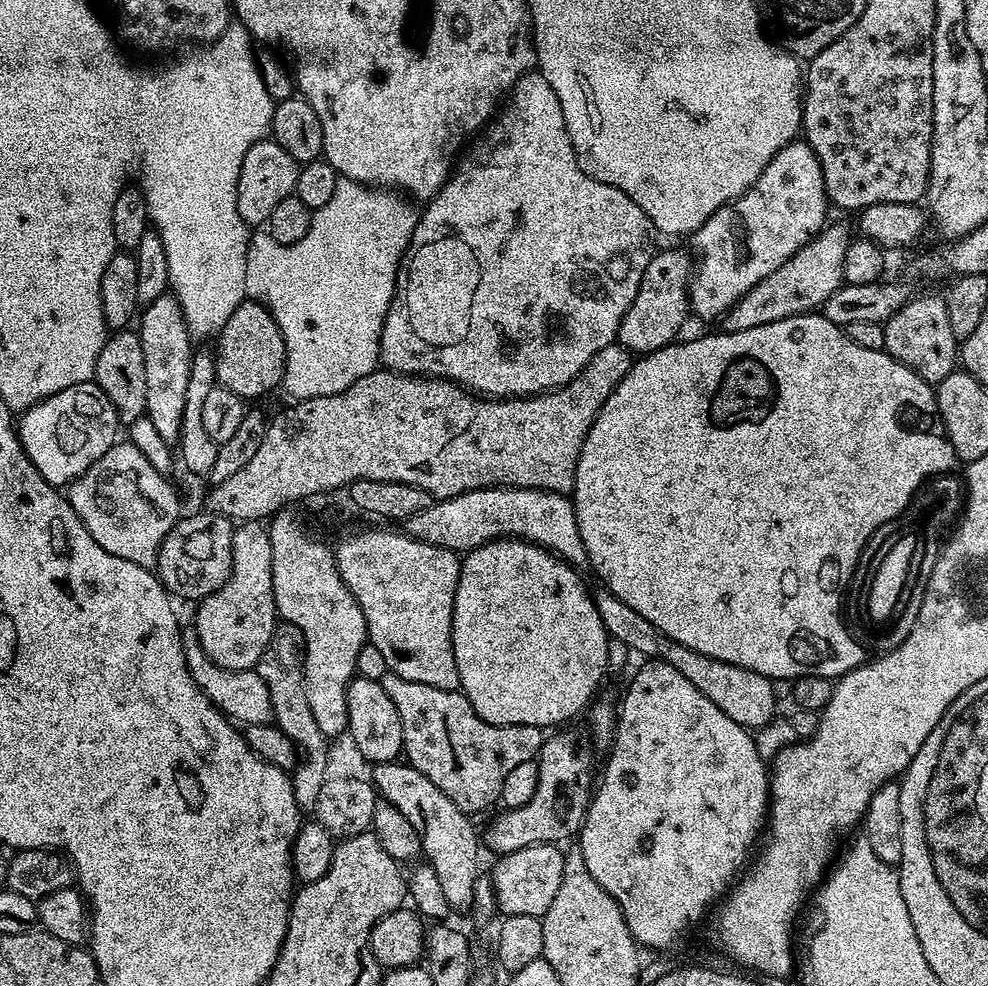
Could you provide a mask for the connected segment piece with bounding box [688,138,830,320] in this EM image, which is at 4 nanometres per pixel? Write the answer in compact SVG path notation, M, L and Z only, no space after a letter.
M797 138L770 158L752 188L710 214L699 230L691 233L695 255L704 256L688 282L691 315L704 320L723 317L758 281L774 274L782 262L819 234L829 219L828 208L830 201L818 158L807 142Z

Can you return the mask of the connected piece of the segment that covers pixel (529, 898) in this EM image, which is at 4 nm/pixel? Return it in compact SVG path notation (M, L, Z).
M535 844L522 850L505 852L497 860L500 861L490 871L497 909L504 916L530 914L543 918L546 910L550 910L550 902L554 902L554 897L558 895L564 852L555 844Z

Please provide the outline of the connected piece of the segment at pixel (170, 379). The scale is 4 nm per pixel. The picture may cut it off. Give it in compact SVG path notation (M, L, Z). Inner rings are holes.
M171 294L154 298L154 302L139 313L139 324L138 335L142 342L142 355L146 361L146 419L154 426L154 430L158 430L165 443L172 446L180 439L182 414L186 410L186 386L190 383L190 366L194 355L194 347L192 348L194 340L188 334L180 304Z

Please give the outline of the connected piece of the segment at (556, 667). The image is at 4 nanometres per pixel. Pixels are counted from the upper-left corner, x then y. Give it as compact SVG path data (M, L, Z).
M505 538L492 540L472 549L463 557L458 578L458 590L454 594L454 608L452 614L452 645L454 646L454 662L458 666L460 679L459 691L463 692L470 706L482 718L491 724L502 726L534 726L541 730L552 730L557 726L564 726L567 720L572 720L576 715L583 713L591 705L597 695L596 687L600 684L604 672L609 671L608 642L609 634L602 626L602 618L596 609L593 593L588 592L586 585L580 581L581 573L572 565L552 555L547 548L539 548L536 544L529 544L527 540Z

